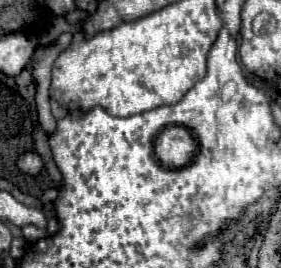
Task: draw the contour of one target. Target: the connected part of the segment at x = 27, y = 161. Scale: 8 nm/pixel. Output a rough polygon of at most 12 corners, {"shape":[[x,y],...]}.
{"shape":[[35,151],[17,159],[21,173],[39,175],[45,159]]}

